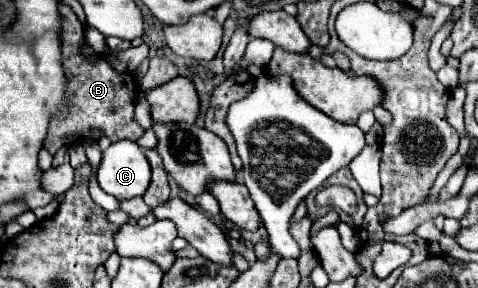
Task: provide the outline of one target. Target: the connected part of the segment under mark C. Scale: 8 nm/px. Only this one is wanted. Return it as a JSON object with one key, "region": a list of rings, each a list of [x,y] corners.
{"region":[[[117,141],[103,151],[97,171],[101,189],[119,201],[143,195],[149,187],[151,167],[135,141]]]}

